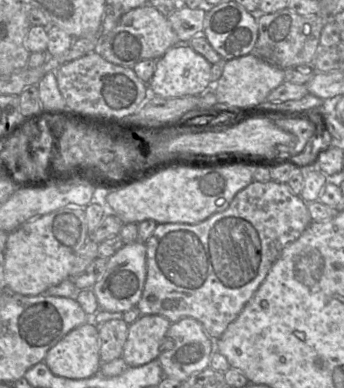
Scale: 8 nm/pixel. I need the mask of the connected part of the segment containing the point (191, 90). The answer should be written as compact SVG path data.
M177 44L157 60L149 92L163 98L199 96L211 87L211 66L189 44Z

